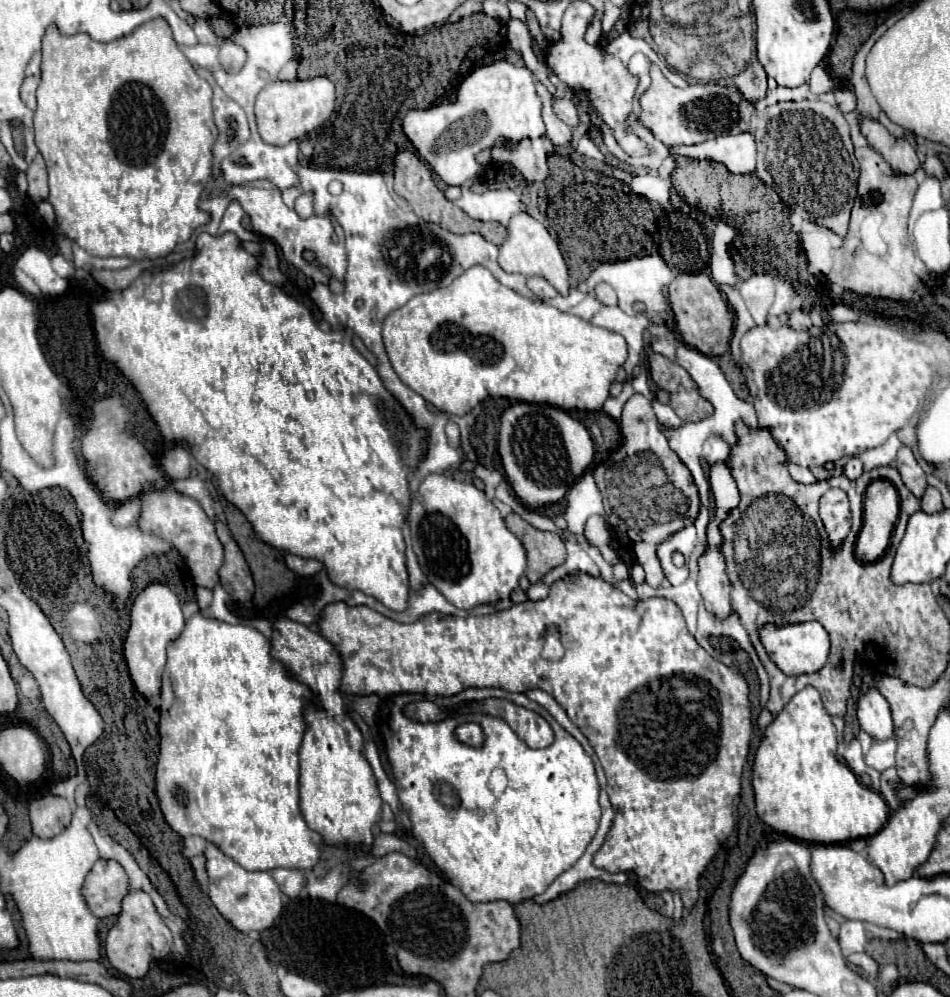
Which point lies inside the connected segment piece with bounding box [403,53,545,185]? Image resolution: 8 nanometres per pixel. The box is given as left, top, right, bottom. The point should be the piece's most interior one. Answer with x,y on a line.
499,100

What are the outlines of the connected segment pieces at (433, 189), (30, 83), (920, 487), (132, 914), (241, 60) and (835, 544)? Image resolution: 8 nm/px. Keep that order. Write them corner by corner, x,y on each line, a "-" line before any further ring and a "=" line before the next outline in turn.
401,151
395,157
395,191
397,195
401,195
403,199
407,199
407,203
411,205
413,213
417,217
421,217
425,223
435,223
455,235
463,235
463,233
479,233
483,235
487,241
491,241
493,245
503,245
503,241
507,239
507,229
499,223
483,223
483,221
475,221
471,219
467,213
463,213
459,207
455,207
451,201
447,201
443,197
443,193
437,189
437,185
433,183
431,171
409,151
=
27,77
27,79
23,81
21,99
23,99
23,103
25,103
29,109
35,109
35,107
37,107
37,101
35,101
37,85
39,85
39,77
=
901,447
899,449
899,455
897,455
897,471
901,473
903,483
907,485
907,489
915,497
921,497
925,493
925,489
927,489
925,473
919,467
919,463
915,461
915,457
913,457
913,453
911,453
909,447
=
131,891
123,899
123,909
117,917
117,923
109,929
105,939
105,953
109,963
127,977
145,977
149,963
153,959
167,959
171,955
173,935
161,915
157,913
151,897
143,891
=
225,41
225,45
219,49
219,61
227,73
239,73
245,65
245,51
233,41
=
829,489
821,497
819,515
823,519
823,525
829,537
829,549
835,553
839,551
843,539
851,529
851,511
849,511
847,493
841,489

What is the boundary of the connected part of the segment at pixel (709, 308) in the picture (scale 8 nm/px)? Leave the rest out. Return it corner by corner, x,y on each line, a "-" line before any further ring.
699,273
699,275
679,275
669,283
669,301
673,307
677,331
681,333
683,341
699,349
701,353
707,355
717,355
723,353
725,347
729,347
731,335
733,335
733,323
735,315
723,297
721,289
709,279
709,275

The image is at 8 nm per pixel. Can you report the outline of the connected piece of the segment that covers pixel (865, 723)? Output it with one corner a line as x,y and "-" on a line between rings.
871,689
859,697
857,719
859,719
861,729
871,739
885,741
893,737
893,719
891,719
889,703
877,689

